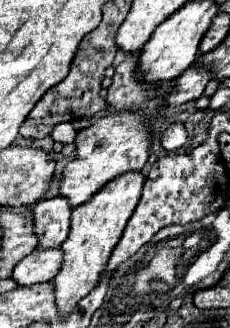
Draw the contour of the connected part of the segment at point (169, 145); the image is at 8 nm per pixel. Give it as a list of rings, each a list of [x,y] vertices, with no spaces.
[[[174,123],[174,125],[170,125],[164,131],[164,135],[162,135],[162,147],[166,151],[174,151],[174,149],[180,149],[186,143],[186,139],[188,139],[188,133],[186,133],[184,125],[182,123]]]

